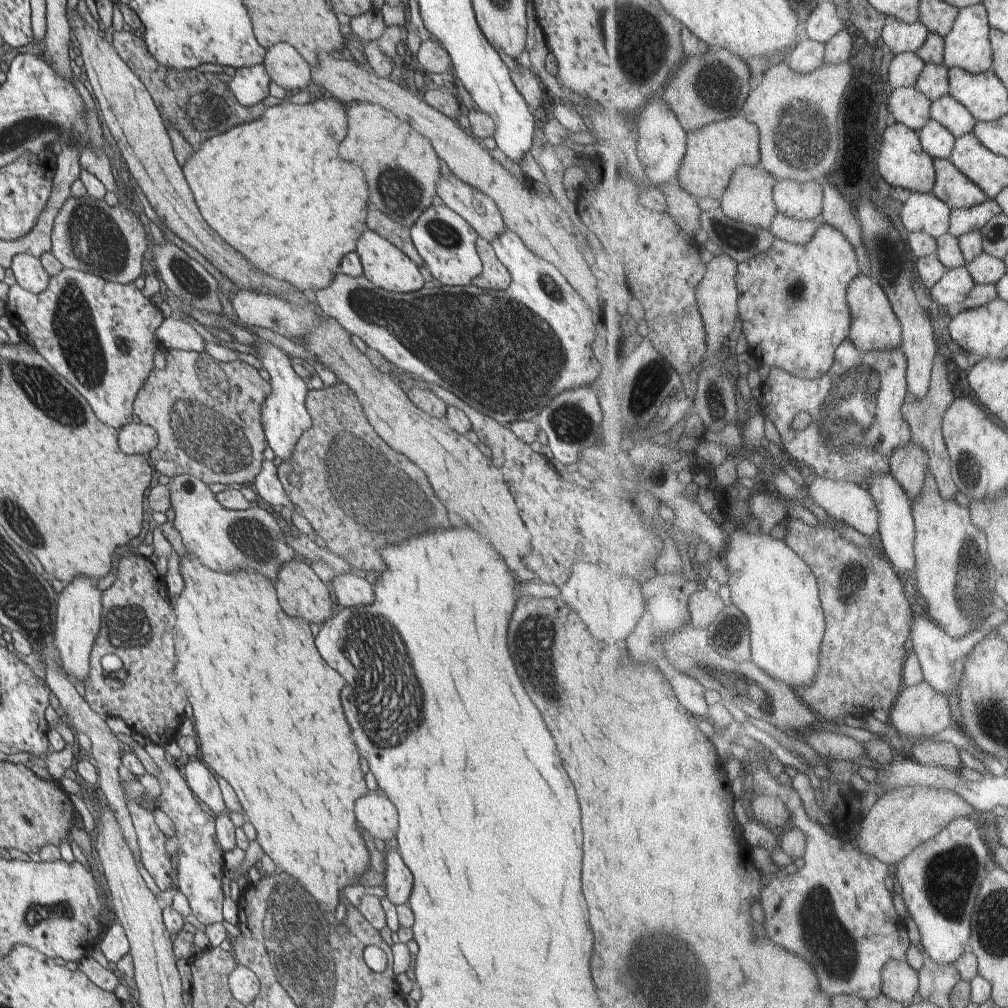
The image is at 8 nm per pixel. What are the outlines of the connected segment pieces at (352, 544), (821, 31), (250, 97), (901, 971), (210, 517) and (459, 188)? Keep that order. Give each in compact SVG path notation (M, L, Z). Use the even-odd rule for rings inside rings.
M338 381L333 386L310 390L305 404L312 418L312 427L298 440L292 452L295 458L280 464L277 474L294 504L294 512L310 522L326 548L356 569L383 572L386 566L380 550L384 544L396 544L396 540L404 540L404 536L412 536L412 532L424 532L424 528L436 528L436 524L442 528L450 526L446 510L434 496L426 474L378 436L364 415L360 400L347 385ZM291 473L300 476L302 486L289 482Z
M822 2L818 9L810 16L808 37L819 42L830 43L847 26L848 22L844 22L840 18L836 2Z
M262 65L236 69L228 83L228 90L242 106L252 107L269 96L271 79Z
M892 959L883 972L884 994L911 1005L920 992L920 972L908 962Z
M186 473L172 477L167 488L176 513L174 528L182 538L184 549L206 568L228 574L248 568L275 583L278 570L298 558L296 550L286 544L282 523L270 511L256 505L247 510L223 508L204 481Z
M450 172L447 178L440 176L436 182L436 192L444 205L460 214L480 238L492 243L502 234L505 223L496 202L472 188L468 182L462 182Z

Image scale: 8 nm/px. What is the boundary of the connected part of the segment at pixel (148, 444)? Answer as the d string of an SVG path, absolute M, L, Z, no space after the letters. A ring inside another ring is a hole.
M132 422L118 430L118 447L126 455L142 454L148 456L158 445L157 433L142 422Z

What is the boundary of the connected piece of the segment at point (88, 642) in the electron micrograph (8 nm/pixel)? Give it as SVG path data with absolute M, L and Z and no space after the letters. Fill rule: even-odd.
M76 576L65 585L57 601L54 646L58 650L58 658L62 660L60 668L64 668L73 681L84 682L88 678L91 651L97 636L101 634L100 626L103 626L102 591L97 581L88 576Z

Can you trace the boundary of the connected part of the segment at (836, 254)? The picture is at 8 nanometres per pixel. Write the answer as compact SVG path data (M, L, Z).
M827 222L821 226L810 244L795 244L778 239L768 252L740 263L738 281L743 293L741 316L760 363L767 363L772 368L784 368L804 379L820 379L828 375L836 365L840 346L852 334L854 312L848 296L851 286L862 274L860 256L854 242L842 230Z

